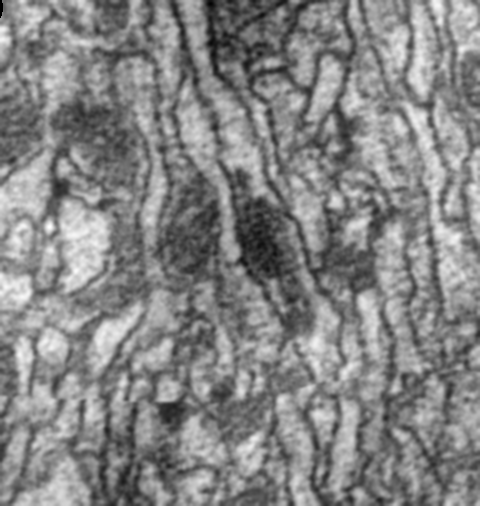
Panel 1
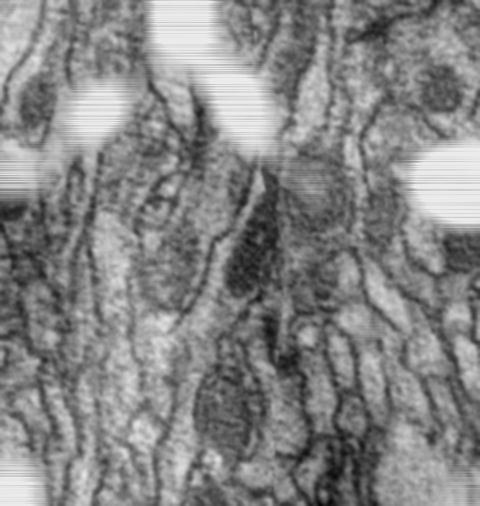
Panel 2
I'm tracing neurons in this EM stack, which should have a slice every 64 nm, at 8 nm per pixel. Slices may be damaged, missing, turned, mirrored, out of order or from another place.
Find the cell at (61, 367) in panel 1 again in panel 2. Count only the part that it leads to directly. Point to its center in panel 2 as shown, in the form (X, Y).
(464, 241)

